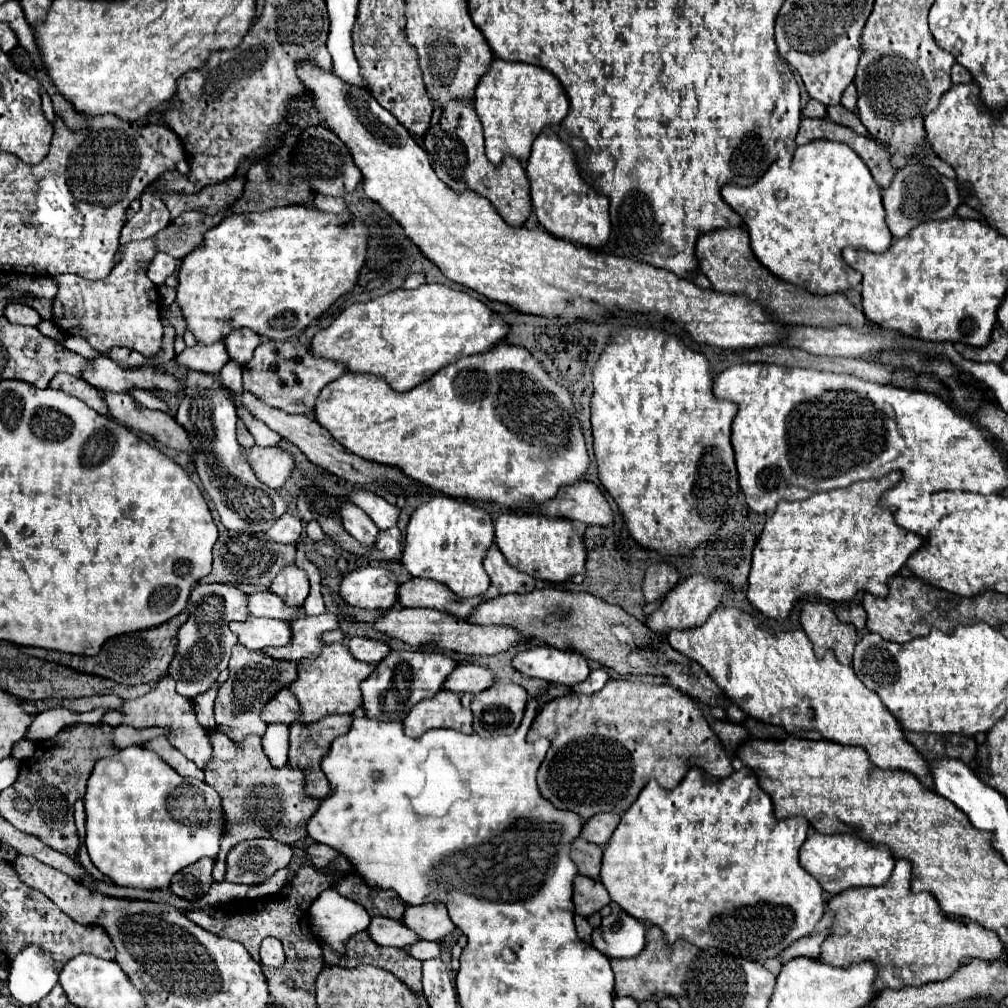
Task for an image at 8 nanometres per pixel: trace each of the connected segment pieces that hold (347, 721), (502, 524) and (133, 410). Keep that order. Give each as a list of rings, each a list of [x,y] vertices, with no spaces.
[[[329,715],[317,723],[299,723],[297,721],[289,725],[289,763],[297,765],[305,773],[305,791],[309,797],[323,801],[329,795],[331,785],[325,773],[321,771],[321,759],[329,753],[333,739],[339,735],[345,735],[351,723],[353,723],[353,715]]]
[[[501,513],[495,521],[495,543],[511,567],[531,575],[533,579],[563,583],[569,577],[585,571],[583,537],[575,533],[569,519],[527,513]]]
[[[99,389],[99,393],[103,395],[103,401],[111,417],[117,419],[119,423],[127,425],[133,431],[149,433],[155,439],[159,439],[163,445],[173,447],[177,451],[187,451],[187,453],[193,451],[185,429],[171,415],[139,405],[129,393],[105,393],[103,389]]]

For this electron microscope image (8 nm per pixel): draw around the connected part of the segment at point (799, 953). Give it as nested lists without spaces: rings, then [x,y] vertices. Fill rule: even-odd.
[[[825,929],[823,933],[817,935],[809,935],[809,937],[801,937],[801,941],[795,941],[793,945],[789,945],[789,949],[785,949],[785,953],[781,953],[779,961],[785,963],[791,957],[809,957],[809,959],[819,959],[821,955],[821,943],[831,935],[831,929]]]

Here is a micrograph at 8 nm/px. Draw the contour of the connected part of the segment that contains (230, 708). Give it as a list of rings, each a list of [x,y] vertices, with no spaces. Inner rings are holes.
[[[235,645],[229,661],[229,677],[219,687],[215,699],[215,719],[217,727],[227,733],[227,737],[235,743],[245,741],[249,735],[265,735],[267,723],[261,721],[261,709],[273,699],[275,693],[289,687],[297,679],[297,663],[281,661],[265,655],[263,651],[249,651],[243,645]]]

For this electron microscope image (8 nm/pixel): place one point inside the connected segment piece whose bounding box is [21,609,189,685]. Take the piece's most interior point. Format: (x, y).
(133, 658)

